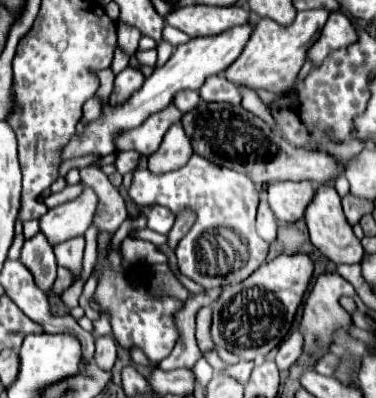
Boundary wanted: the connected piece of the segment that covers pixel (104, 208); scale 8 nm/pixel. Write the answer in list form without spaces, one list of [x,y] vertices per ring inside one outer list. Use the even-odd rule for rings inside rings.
[[[94,167],[80,169],[80,177],[98,195],[98,211],[94,215],[94,223],[98,225],[100,231],[114,233],[128,215],[120,191],[108,181],[108,177],[100,169]]]

